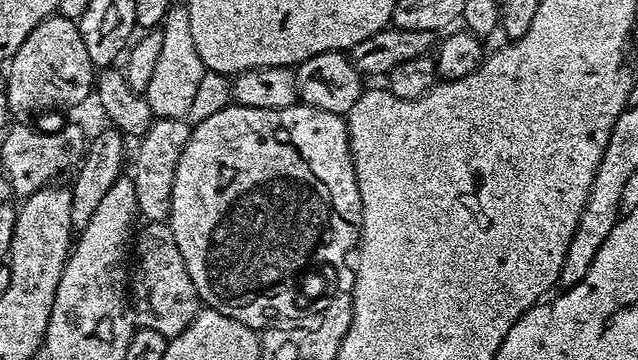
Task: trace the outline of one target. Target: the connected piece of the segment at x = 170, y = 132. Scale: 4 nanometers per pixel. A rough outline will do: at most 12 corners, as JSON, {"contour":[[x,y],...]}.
{"contour":[[153,119],[130,160],[136,210],[171,217],[174,174],[193,129]]}

